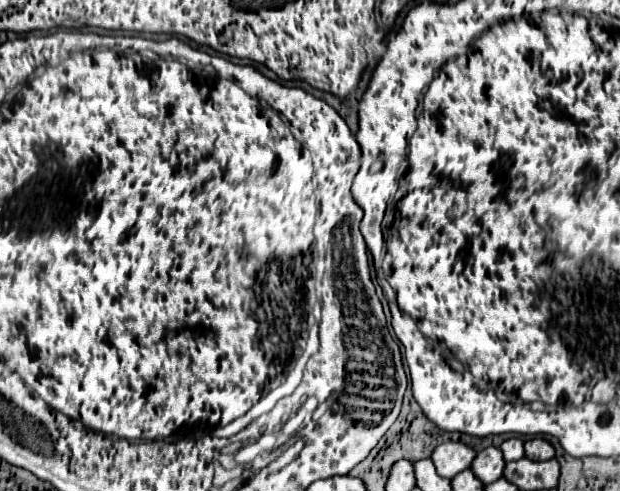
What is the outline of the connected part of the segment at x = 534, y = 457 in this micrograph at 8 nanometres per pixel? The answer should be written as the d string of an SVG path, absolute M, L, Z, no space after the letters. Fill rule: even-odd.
M527 439L525 457L531 461L547 461L555 457L555 449L545 439Z

